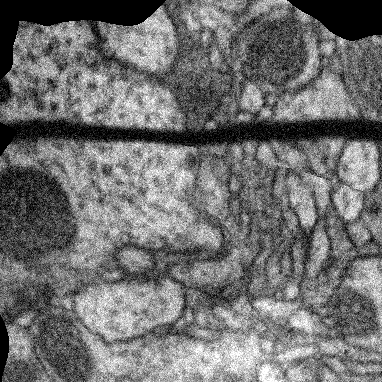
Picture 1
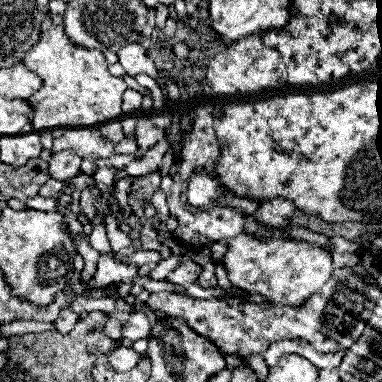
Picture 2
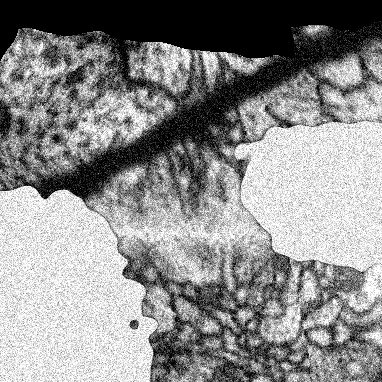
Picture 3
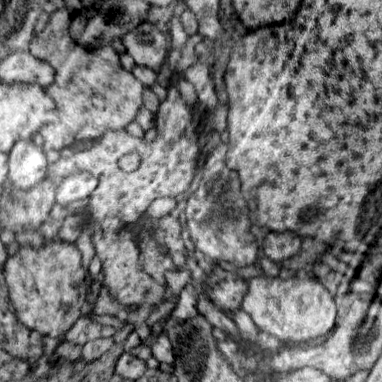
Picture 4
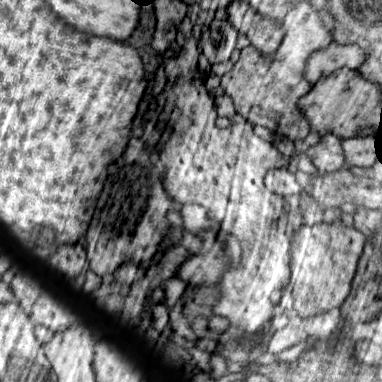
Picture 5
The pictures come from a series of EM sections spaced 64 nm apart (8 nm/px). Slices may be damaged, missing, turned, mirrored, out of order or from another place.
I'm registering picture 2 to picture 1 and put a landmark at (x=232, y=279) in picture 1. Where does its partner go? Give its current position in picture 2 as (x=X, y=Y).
(x=177, y=233)

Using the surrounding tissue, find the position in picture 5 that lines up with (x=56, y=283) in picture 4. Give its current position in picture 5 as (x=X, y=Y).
(x=314, y=269)

